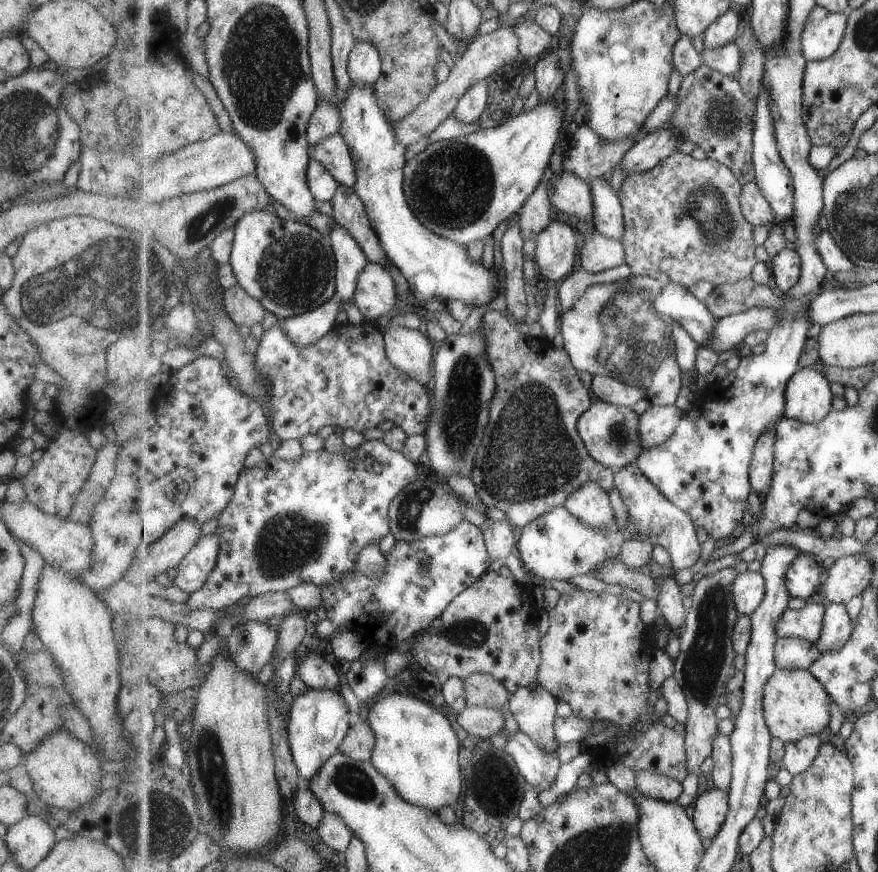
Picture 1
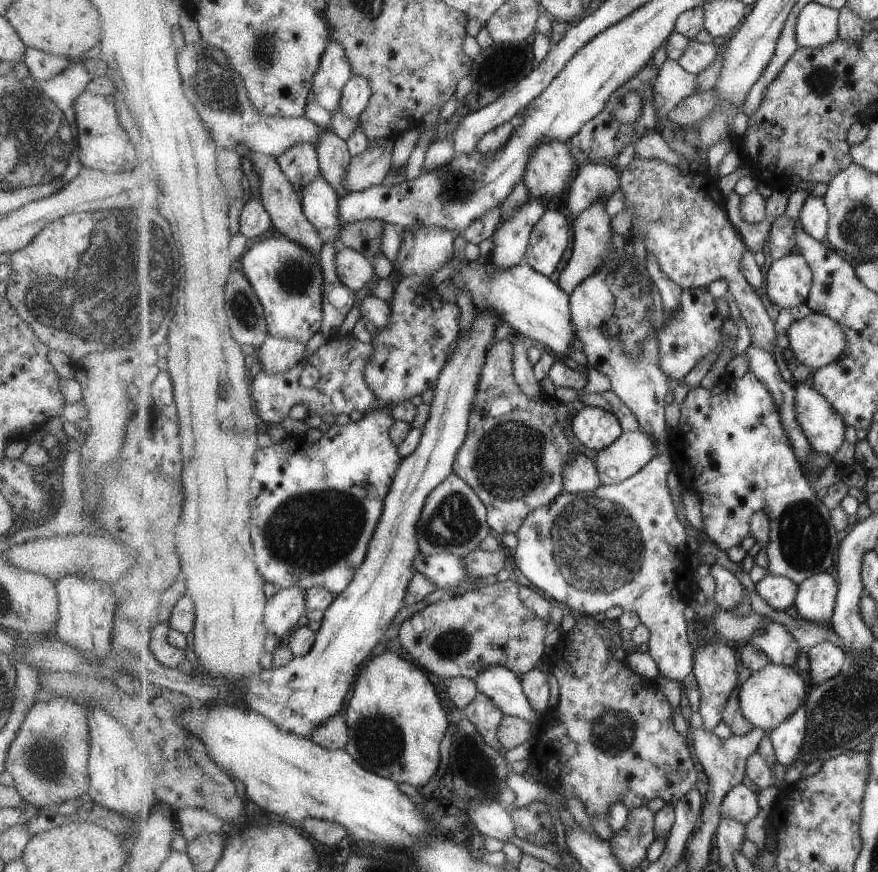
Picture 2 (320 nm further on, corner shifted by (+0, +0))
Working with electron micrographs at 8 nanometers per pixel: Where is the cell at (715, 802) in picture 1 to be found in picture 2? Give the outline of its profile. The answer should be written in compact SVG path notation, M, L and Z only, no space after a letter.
M738 784L723 800L721 814L723 819L732 818L747 824L761 812L761 809L758 795L745 784Z

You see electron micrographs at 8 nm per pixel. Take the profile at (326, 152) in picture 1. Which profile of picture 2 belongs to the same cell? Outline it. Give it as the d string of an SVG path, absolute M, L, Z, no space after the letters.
M200 40L194 44L186 44L178 51L179 70L182 74L184 91L187 98L195 105L203 122L209 128L212 137L219 147L234 149L235 146L246 146L253 151L278 157L294 144L308 142L316 146L316 142L324 133L322 126L313 122L309 117L272 117L264 115L250 99L244 78L233 68L230 58L223 49L207 44Z

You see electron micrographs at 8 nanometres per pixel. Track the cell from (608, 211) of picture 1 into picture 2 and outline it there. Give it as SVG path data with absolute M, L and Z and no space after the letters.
M589 161L577 169L570 183L567 207L578 215L599 199L609 199L621 186L621 171L614 164L611 167Z

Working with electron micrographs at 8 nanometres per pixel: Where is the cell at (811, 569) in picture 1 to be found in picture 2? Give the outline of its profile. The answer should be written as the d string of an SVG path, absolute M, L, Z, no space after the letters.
M829 572L814 574L798 585L795 605L799 616L813 623L831 621L838 602L838 580Z

